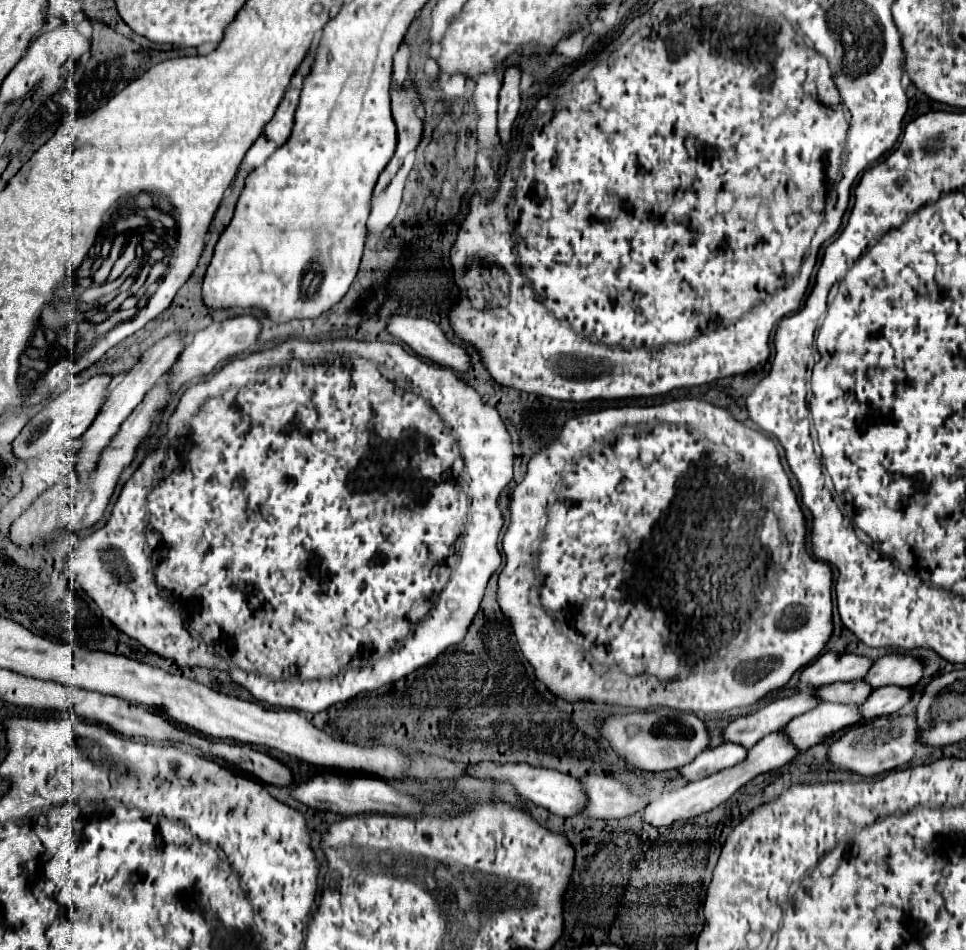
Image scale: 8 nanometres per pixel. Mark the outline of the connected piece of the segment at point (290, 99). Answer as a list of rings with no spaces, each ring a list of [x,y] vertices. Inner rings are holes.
[[[288,87],[274,117],[272,117],[272,121],[264,129],[268,141],[276,143],[276,147],[282,147],[292,133],[294,113],[298,107],[298,95],[300,95],[300,87]]]

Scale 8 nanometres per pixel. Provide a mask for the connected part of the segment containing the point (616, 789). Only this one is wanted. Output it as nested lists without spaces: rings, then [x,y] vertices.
[[[586,775],[578,779],[586,793],[586,807],[584,815],[588,817],[600,817],[600,819],[620,819],[630,813],[642,811],[650,797],[638,797],[630,793],[626,787],[622,787],[620,781],[612,777],[600,777],[600,775]]]

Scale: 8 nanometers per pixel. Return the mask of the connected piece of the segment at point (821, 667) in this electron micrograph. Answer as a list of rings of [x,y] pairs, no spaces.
[[[828,651],[810,663],[800,675],[800,687],[820,687],[838,681],[862,679],[870,669],[872,661],[852,653]]]

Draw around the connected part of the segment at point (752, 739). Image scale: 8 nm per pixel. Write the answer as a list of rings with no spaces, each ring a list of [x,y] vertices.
[[[812,691],[796,693],[794,697],[786,697],[786,699],[776,699],[756,713],[730,721],[722,729],[722,739],[750,749],[754,747],[754,743],[774,733],[778,727],[786,725],[792,717],[810,711],[814,705],[816,701],[814,701]]]

